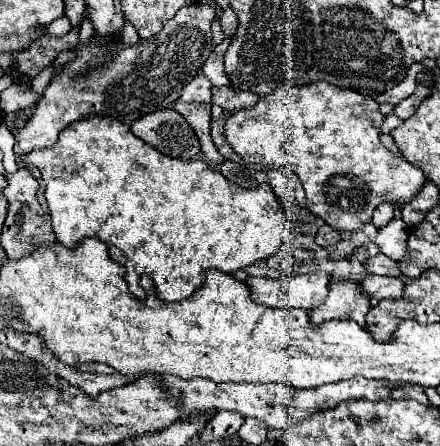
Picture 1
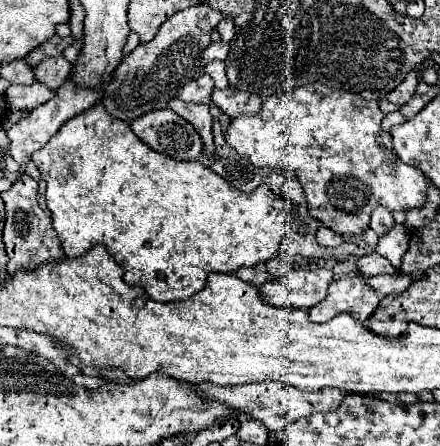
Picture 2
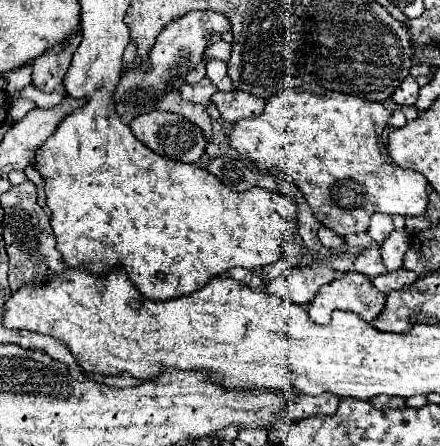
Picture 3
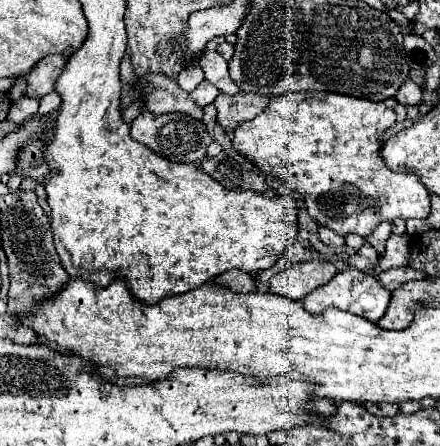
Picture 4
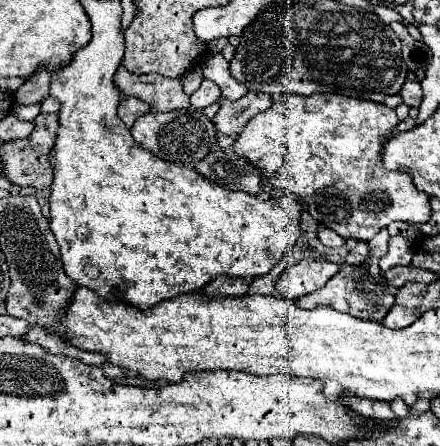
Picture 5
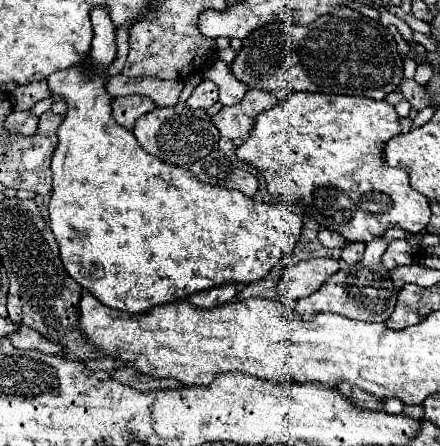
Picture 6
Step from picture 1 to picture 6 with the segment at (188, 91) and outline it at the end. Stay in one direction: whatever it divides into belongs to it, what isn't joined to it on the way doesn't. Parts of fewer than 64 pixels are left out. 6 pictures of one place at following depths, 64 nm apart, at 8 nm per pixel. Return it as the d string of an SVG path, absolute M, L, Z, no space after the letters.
M204 80L202 84L196 86L192 96L186 100L188 106L192 108L210 108L218 100L218 86L212 80Z

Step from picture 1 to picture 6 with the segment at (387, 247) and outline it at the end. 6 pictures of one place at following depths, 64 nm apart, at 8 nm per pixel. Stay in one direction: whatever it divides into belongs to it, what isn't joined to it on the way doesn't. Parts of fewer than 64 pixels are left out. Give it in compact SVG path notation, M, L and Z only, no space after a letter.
M394 240L388 244L386 254L382 256L382 264L386 270L392 270L396 266L414 264L414 248L408 240Z

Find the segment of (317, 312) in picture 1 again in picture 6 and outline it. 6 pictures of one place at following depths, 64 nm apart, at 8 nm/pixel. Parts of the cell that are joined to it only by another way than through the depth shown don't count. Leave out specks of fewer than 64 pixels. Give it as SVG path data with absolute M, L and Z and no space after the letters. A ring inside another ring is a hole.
M376 236L366 244L364 258L354 266L342 266L332 280L326 280L320 290L316 290L312 296L306 296L304 300L296 302L296 316L310 316L316 312L336 312L342 316L348 316L352 320L362 322L384 322L394 306L396 306L396 288L392 286L392 280L388 276L388 270L382 268L382 254L386 252L388 242L384 236ZM360 284L360 286L358 286Z

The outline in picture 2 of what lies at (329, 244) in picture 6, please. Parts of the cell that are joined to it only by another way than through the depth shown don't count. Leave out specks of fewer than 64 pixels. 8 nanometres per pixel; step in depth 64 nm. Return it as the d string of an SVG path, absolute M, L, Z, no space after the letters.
M326 226L318 228L316 240L318 240L318 244L322 244L322 246L340 246L340 244L344 242L340 234L336 234L334 230L330 230L330 228L326 228Z

